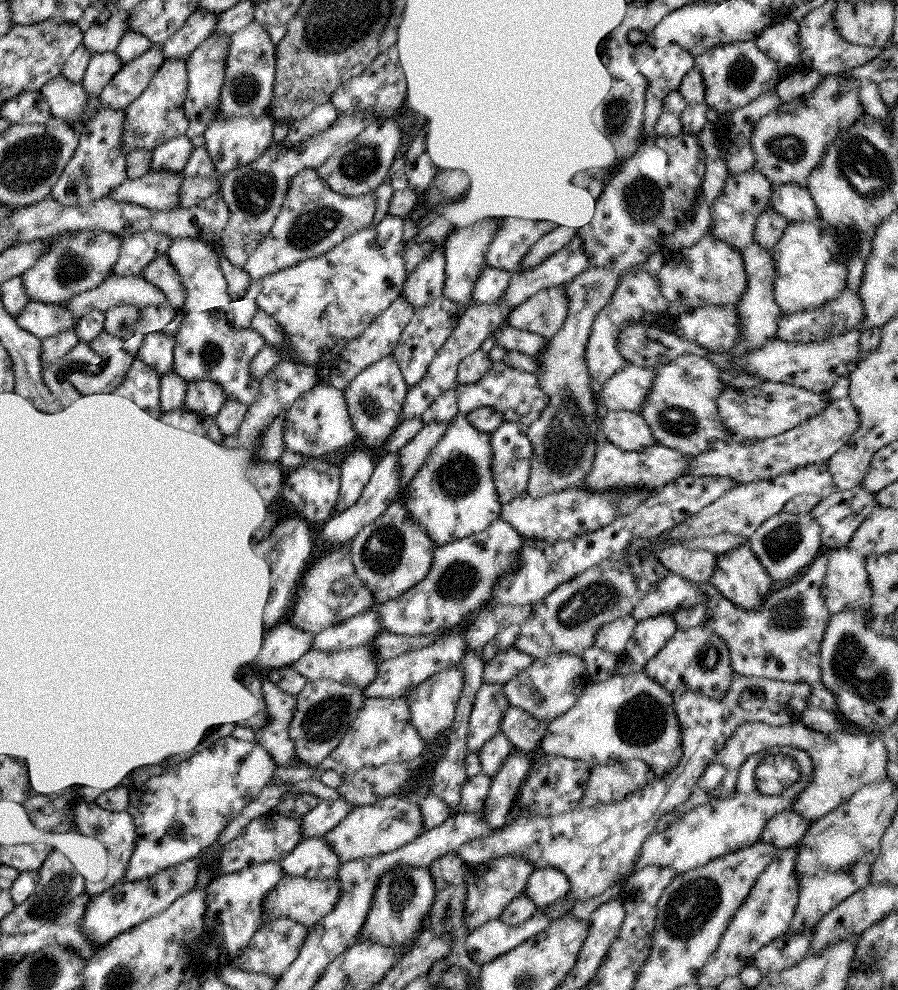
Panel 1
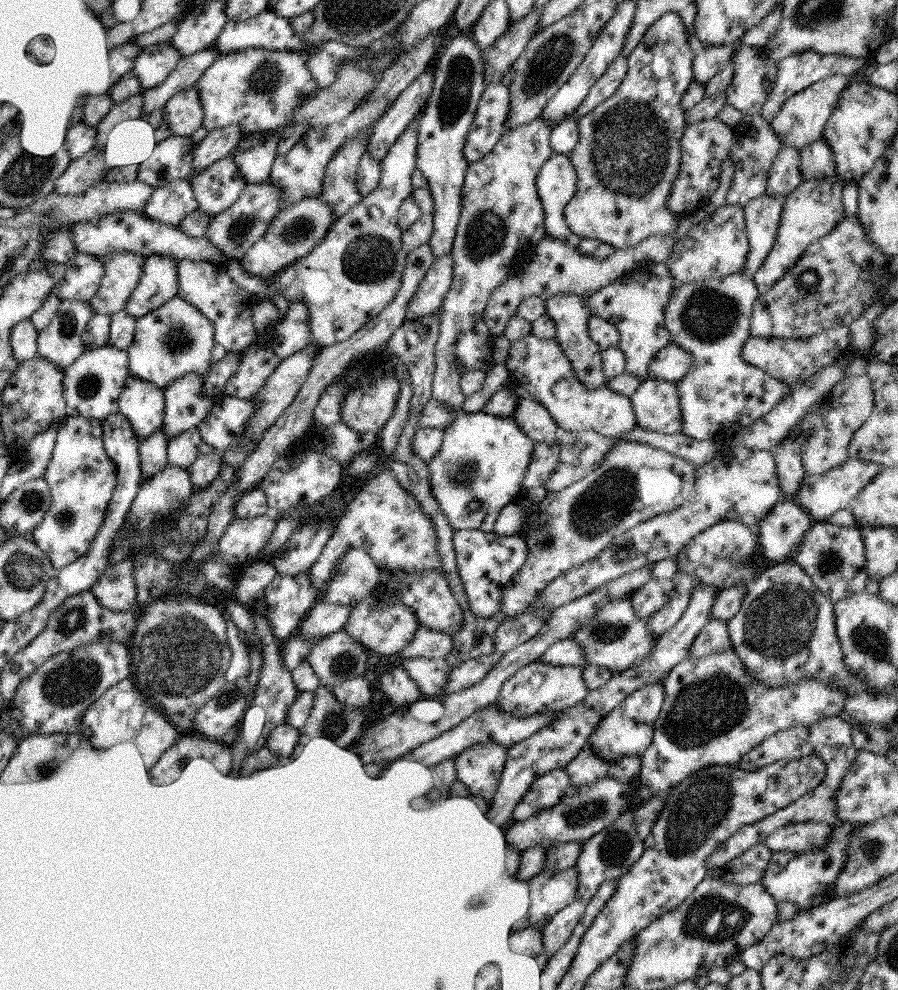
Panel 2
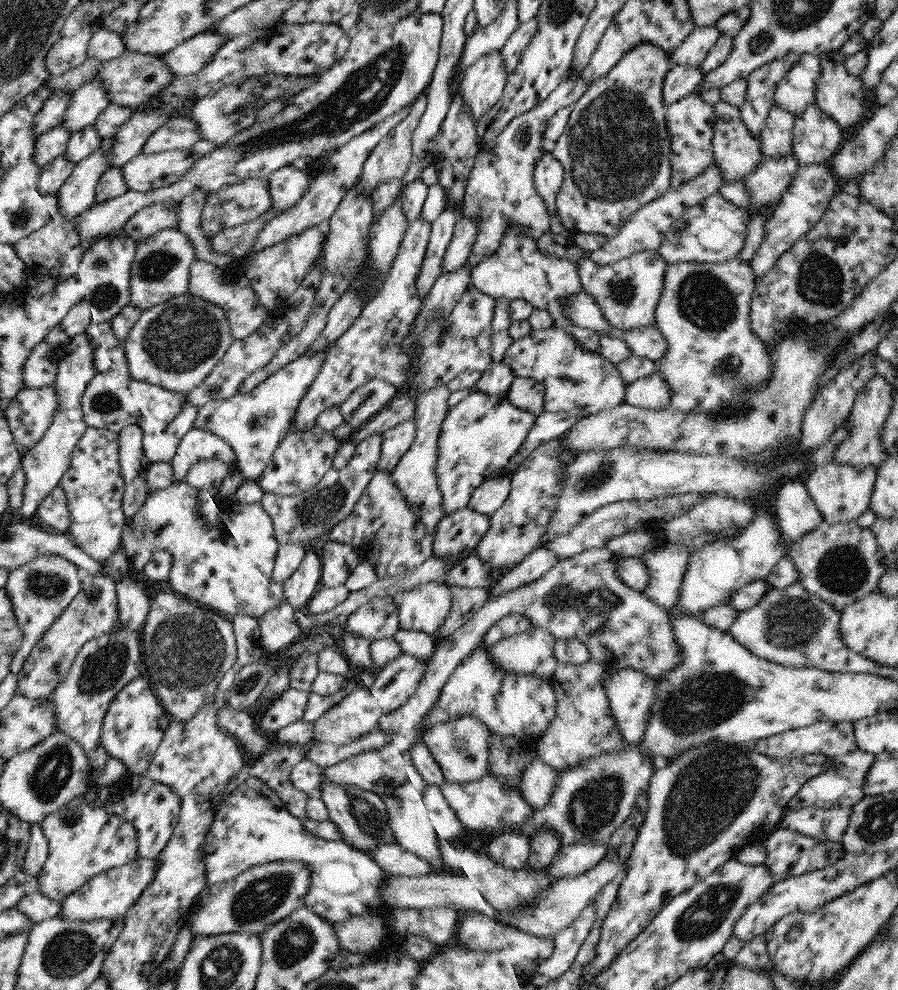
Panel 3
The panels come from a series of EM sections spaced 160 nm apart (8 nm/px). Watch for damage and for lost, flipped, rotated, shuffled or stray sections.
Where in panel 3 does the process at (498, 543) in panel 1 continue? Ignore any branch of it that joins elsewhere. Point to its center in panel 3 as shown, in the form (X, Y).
(417, 643)

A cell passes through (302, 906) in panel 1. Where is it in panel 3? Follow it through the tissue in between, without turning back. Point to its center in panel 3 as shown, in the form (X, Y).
(500, 888)

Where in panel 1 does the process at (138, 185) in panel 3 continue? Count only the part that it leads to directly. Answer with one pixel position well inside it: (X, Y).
(172, 157)

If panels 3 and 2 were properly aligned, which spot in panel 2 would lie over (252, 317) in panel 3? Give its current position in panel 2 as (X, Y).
(245, 321)

